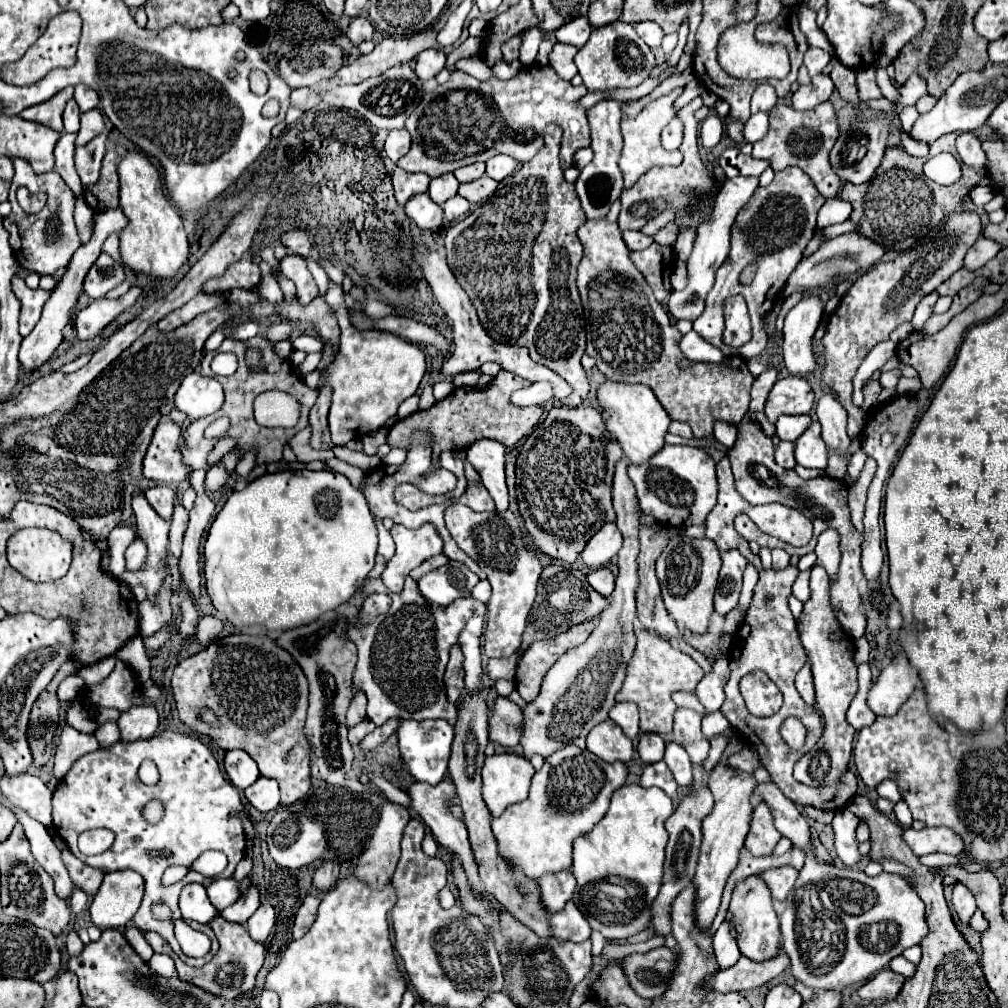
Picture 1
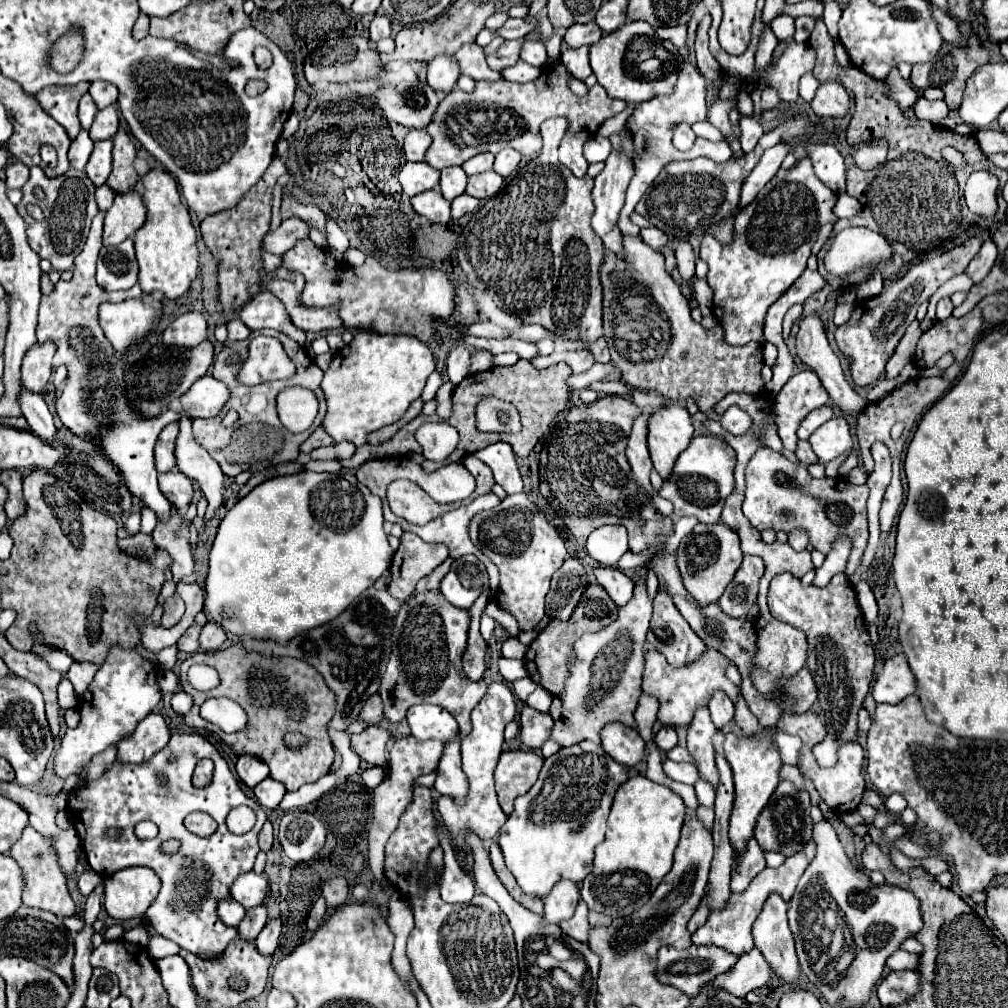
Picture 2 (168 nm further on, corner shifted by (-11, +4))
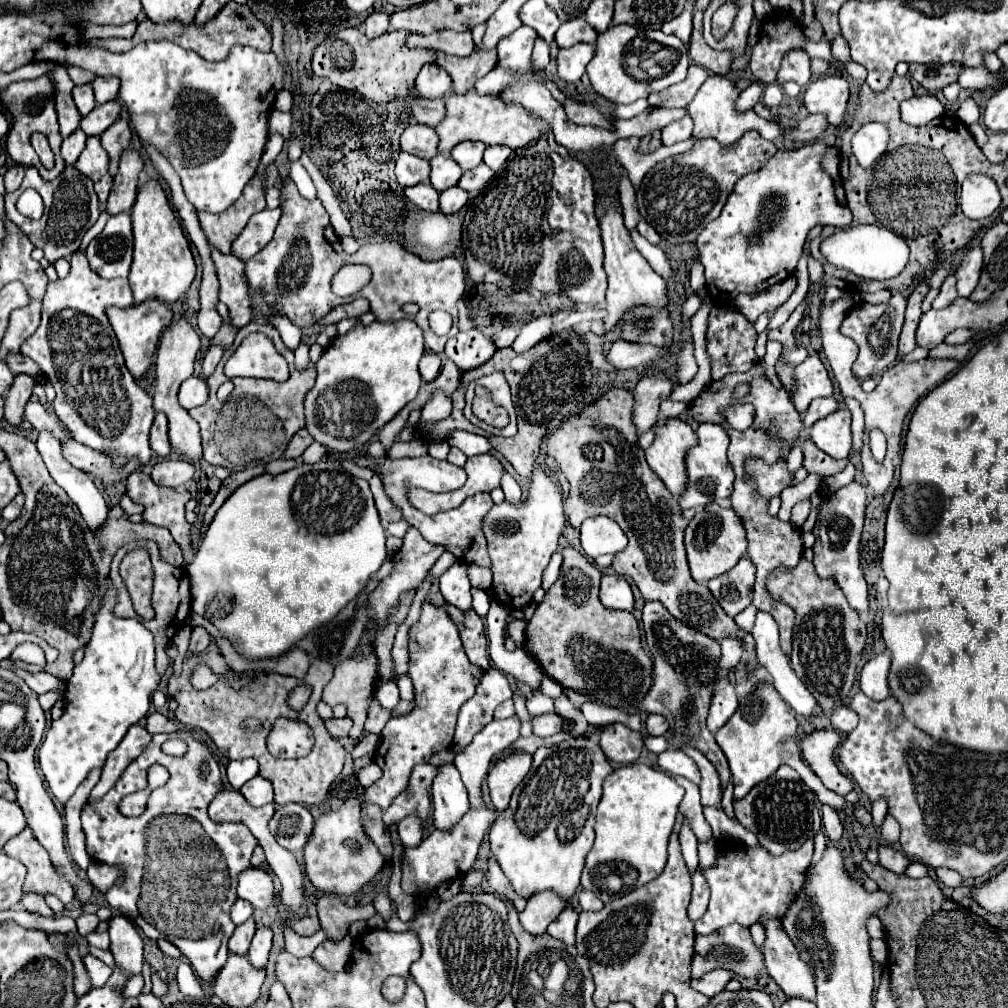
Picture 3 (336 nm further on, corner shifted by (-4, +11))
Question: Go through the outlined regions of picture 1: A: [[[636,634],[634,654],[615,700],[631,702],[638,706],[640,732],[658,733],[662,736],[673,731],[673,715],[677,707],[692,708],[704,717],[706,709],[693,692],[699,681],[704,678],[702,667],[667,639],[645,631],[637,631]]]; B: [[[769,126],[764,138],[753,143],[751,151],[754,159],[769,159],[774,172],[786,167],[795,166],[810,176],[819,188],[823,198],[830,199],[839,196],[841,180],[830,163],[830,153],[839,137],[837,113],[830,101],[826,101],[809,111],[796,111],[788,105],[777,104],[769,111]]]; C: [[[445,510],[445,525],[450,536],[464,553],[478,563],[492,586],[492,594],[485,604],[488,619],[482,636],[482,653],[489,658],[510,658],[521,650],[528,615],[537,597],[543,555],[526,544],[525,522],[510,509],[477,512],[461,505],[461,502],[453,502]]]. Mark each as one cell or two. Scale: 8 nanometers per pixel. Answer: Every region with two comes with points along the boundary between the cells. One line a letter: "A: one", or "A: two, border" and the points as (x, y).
A: two, border (692, 692), (676, 690), (671, 695), (671, 699), (677, 706)
B: one
C: one

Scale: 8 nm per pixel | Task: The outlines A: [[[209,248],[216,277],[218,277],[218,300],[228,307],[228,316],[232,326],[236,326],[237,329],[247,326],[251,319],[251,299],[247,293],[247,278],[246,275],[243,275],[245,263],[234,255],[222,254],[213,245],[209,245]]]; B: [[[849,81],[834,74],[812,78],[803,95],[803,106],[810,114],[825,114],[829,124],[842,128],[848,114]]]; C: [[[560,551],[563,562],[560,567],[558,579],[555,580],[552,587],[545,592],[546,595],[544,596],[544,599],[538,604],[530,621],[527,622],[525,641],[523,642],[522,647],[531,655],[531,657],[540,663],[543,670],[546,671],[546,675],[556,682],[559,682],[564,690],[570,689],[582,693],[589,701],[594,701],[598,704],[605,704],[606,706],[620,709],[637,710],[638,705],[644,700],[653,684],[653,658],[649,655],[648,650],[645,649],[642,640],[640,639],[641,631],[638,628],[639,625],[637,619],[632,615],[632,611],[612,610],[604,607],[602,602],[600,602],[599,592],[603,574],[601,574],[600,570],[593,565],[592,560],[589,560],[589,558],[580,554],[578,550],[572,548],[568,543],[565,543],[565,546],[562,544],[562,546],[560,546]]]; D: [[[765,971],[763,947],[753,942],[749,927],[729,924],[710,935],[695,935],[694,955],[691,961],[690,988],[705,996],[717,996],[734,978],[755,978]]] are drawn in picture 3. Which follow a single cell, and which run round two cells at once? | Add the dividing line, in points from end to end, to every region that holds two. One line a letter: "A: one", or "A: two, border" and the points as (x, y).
A: one
B: one
C: one
D: two, border (736, 976), (726, 969), (714, 968), (706, 971), (699, 977), (691, 979)

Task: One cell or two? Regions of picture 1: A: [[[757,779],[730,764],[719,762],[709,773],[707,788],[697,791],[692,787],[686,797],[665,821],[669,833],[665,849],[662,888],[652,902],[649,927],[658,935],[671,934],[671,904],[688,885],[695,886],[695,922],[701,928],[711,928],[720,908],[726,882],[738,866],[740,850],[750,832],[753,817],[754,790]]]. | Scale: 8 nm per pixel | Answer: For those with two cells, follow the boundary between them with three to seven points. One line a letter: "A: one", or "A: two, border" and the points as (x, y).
A: two, border (706, 788), (710, 791), (714, 803), (701, 822), (700, 853), (690, 879), (691, 883)

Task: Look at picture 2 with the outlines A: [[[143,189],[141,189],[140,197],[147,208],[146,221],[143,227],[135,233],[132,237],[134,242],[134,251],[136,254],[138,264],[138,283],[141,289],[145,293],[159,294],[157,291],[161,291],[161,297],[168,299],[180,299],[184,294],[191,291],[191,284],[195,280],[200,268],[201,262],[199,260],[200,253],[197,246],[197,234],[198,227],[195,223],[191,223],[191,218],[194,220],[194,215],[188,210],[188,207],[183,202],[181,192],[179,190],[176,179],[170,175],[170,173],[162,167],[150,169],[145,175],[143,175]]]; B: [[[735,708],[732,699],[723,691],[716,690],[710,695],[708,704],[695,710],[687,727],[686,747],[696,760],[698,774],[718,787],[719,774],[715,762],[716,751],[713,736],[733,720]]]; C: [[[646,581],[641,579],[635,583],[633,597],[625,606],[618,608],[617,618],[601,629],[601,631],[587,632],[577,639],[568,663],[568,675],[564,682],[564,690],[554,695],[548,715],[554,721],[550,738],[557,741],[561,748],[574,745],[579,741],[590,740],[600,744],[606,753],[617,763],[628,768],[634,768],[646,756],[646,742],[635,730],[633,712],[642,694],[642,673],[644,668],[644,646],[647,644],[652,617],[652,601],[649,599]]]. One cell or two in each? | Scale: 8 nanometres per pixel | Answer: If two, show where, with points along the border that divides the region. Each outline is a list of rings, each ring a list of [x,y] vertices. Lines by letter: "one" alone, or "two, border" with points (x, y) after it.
A: one
B: two, border (707, 704), (710, 718), (718, 729)
C: two, border (633, 727), (616, 720), (609, 722), (599, 732), (600, 743)

